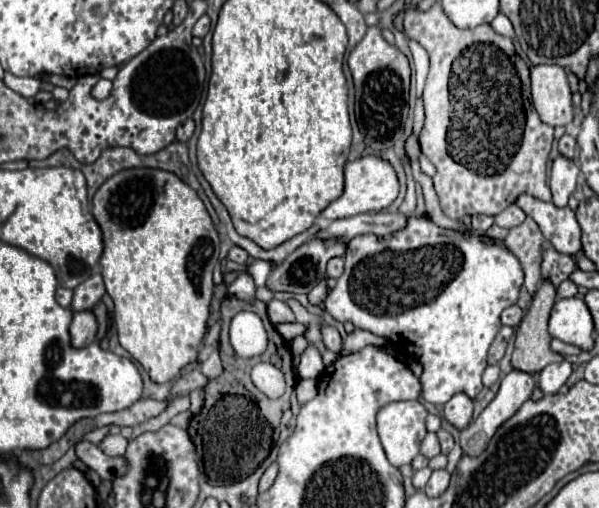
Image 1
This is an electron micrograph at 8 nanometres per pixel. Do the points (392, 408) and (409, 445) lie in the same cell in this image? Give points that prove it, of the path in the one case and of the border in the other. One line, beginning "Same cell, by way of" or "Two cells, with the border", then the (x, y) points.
Same cell, by way of (401, 432)

